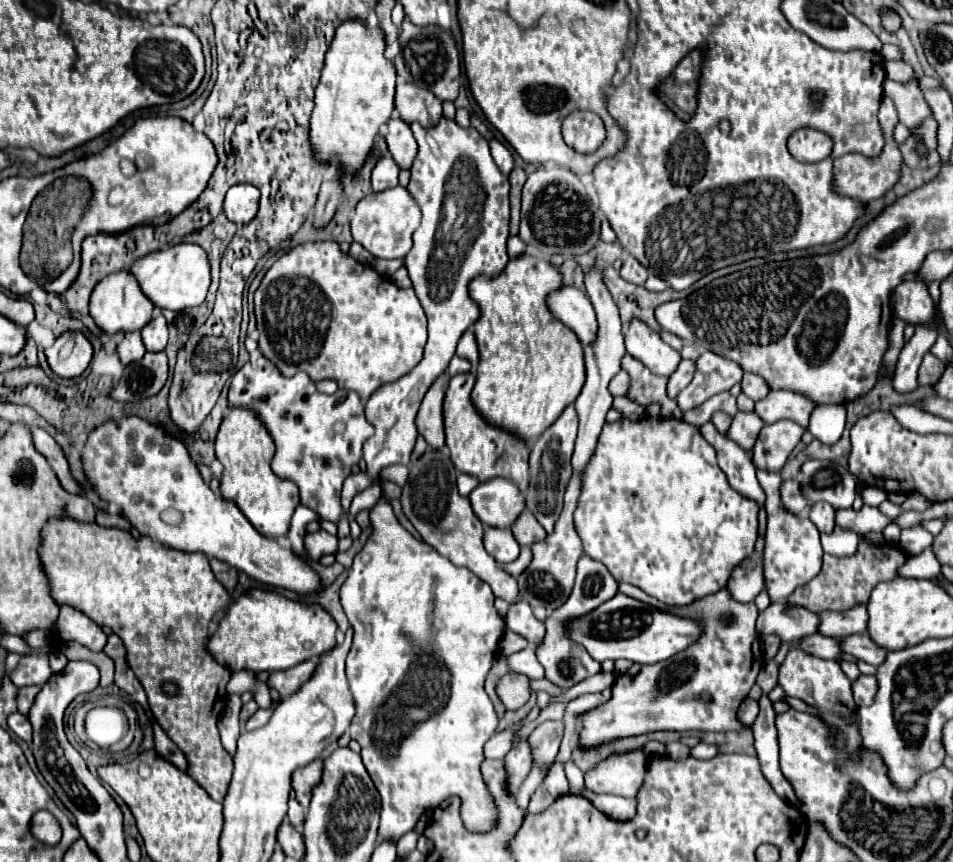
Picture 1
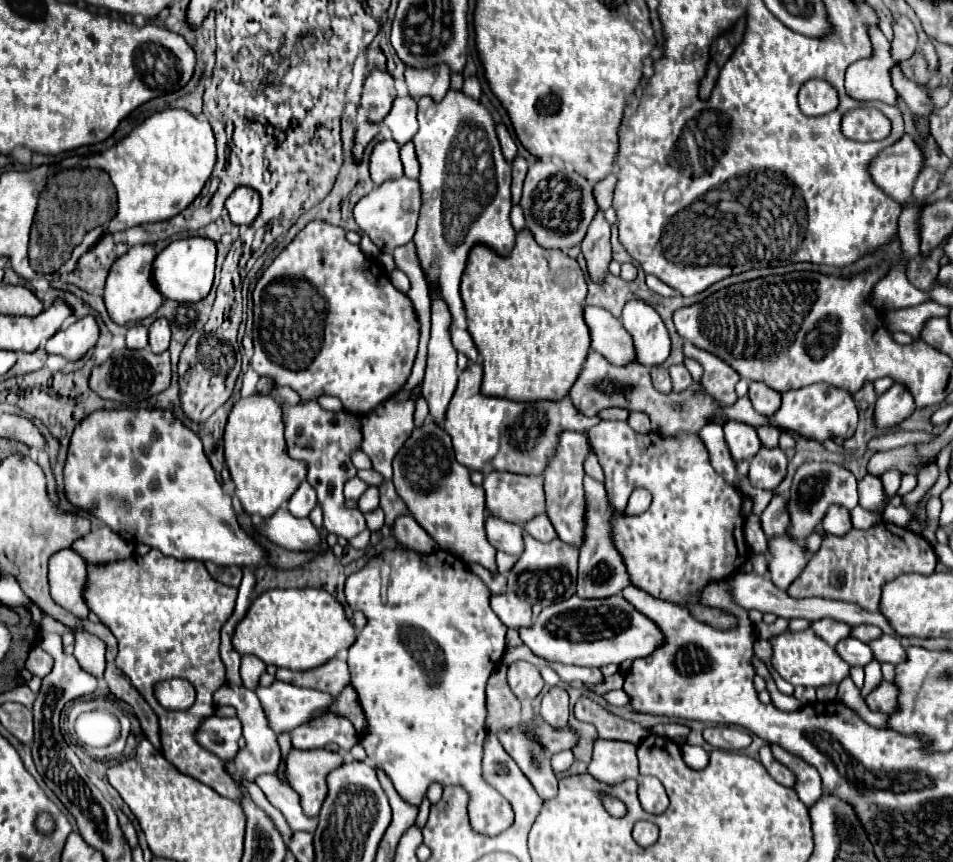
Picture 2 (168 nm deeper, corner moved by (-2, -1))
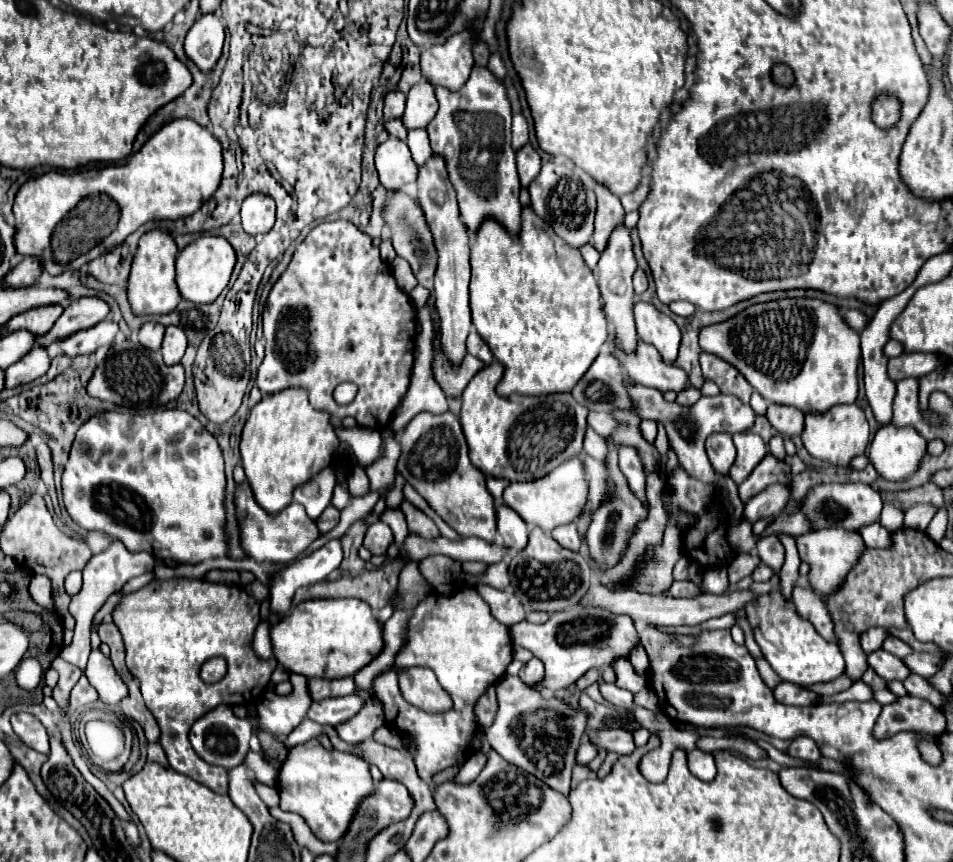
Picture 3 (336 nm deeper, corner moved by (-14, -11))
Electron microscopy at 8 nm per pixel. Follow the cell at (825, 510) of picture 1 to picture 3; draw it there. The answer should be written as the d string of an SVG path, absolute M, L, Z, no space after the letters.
M870 524L858 530L864 538L868 548L890 548L892 546L892 532L886 530L882 524Z

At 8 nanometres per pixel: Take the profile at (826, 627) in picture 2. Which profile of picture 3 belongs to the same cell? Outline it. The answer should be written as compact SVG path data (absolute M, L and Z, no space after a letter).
M870 628L870 630L864 632L862 638L860 638L864 652L866 652L866 654L872 654L872 652L880 650L882 644L884 644L884 640L886 640L888 636L890 636L890 632L888 632L886 628Z

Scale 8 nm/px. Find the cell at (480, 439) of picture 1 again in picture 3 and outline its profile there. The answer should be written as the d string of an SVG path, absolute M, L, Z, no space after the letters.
M500 362L484 366L462 394L460 422L470 448L470 460L484 474L504 476L518 482L528 482L546 476L564 460L582 452L588 408L580 406L572 394L556 396L498 396L496 386L504 374Z

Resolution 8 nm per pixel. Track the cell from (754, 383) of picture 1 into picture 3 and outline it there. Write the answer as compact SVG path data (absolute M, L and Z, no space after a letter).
M770 404L766 418L770 420L770 424L784 436L794 438L800 436L804 430L804 414L798 408L792 406L778 406L778 404Z

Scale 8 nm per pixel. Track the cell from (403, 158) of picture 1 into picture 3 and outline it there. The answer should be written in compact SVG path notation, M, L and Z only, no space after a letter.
M420 80L410 88L406 94L406 112L404 112L404 126L408 130L428 126L438 110L438 100L434 96L434 86L428 80Z

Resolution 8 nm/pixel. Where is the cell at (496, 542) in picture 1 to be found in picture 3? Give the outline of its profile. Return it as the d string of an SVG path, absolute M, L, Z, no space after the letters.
M500 504L496 508L496 522L498 522L498 534L504 546L520 550L528 542L528 526L524 520L520 520L520 514L512 512L506 504Z

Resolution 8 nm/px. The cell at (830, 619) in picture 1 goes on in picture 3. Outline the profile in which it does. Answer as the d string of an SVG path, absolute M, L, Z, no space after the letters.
M896 636L886 638L884 650L888 650L890 654L894 654L894 656L898 656L898 658L904 658L904 656L912 654L912 646L908 646L904 640L900 640L900 638L896 638Z

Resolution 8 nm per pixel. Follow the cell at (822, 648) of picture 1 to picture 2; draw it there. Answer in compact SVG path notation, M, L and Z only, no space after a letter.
M844 638L844 642L838 642L834 650L850 666L866 666L872 660L872 650L868 648L868 644L860 642L856 638Z

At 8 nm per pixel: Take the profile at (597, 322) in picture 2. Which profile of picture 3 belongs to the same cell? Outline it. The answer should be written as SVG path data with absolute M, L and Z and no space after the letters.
M610 336L610 344L612 344L612 354L616 354L620 364L624 364L624 370L640 384L656 388L660 392L668 392L668 390L682 392L684 388L690 386L688 374L676 364L664 364L662 356L656 352L654 346L644 344L640 340L634 354L624 354L622 350L616 348L612 336Z

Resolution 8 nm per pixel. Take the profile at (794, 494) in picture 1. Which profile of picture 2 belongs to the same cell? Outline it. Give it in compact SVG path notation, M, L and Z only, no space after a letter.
M774 494L768 508L762 512L762 530L768 538L772 538L776 534L784 534L788 522L788 498L782 494Z

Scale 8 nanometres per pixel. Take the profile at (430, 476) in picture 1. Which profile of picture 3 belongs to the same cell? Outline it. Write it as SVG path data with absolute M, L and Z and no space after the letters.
M450 410L444 414L420 412L420 416L410 420L408 428L404 428L400 436L400 446L402 454L396 468L404 476L404 480L426 498L430 508L464 538L478 536L484 538L486 542L494 542L496 540L494 498L486 490L484 474L474 464L470 464L468 444L458 414Z

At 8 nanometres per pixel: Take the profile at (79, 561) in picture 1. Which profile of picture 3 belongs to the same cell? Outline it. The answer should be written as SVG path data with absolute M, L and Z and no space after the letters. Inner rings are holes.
M172 578L172 580L152 580L148 586L140 588L138 592L124 596L124 600L114 608L112 616L126 644L126 666L130 674L140 682L144 702L160 726L162 734L158 742L164 748L170 766L194 778L196 782L208 786L210 790L218 794L226 794L228 772L220 766L212 766L202 758L198 758L198 754L192 750L192 744L188 740L188 730L200 716L204 716L208 710L216 708L218 704L246 704L248 694L250 694L250 702L254 702L268 688L270 674L274 672L278 662L274 660L274 656L262 660L252 650L254 630L260 624L260 604L252 596L248 596L248 592L242 586L228 586L228 584L206 582L198 578L192 580ZM214 656L222 656L228 662L228 672L220 682L204 684L200 680L200 666Z

